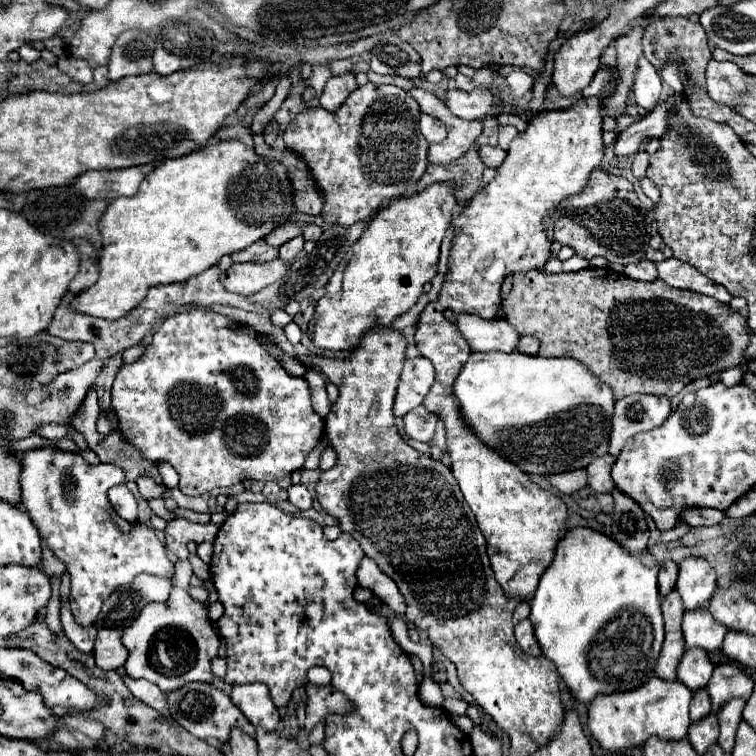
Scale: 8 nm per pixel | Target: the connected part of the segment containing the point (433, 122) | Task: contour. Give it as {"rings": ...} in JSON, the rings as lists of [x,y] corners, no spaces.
{"rings":[[[422,114],[422,118],[420,118],[420,130],[422,130],[424,138],[430,144],[442,142],[446,138],[446,126],[438,118],[432,118],[428,114]]]}

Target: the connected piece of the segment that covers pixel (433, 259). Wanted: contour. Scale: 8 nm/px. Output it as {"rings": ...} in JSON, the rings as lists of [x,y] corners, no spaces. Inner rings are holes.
{"rings":[[[434,184],[414,196],[396,198],[390,200],[390,204],[382,206],[374,214],[362,238],[350,248],[350,260],[344,266],[342,276],[336,270],[326,284],[326,294],[316,302],[314,318],[310,320],[310,328],[308,328],[310,340],[318,348],[326,348],[326,350],[352,350],[358,346],[364,332],[378,326],[390,326],[394,318],[408,312],[420,298],[422,286],[430,282],[438,272],[440,242],[444,238],[444,232],[450,228],[454,206],[456,200],[448,184]]]}

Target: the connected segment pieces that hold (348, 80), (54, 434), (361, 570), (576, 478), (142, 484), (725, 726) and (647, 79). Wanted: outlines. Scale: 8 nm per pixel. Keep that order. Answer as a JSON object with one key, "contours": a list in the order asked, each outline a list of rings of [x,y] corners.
{"contours":[[[[352,72],[332,76],[324,86],[324,92],[320,96],[320,106],[330,110],[330,112],[338,110],[338,106],[348,98],[348,94],[354,88],[358,88],[358,84],[356,84],[356,76]]],[[[44,426],[38,428],[38,436],[48,438],[48,440],[60,440],[60,438],[71,438],[70,432],[64,426]]],[[[362,558],[362,562],[358,564],[358,586],[368,588],[372,594],[376,594],[378,598],[382,598],[398,616],[404,614],[406,610],[406,602],[404,596],[400,594],[398,586],[376,566],[374,560],[370,558]]],[[[572,470],[572,472],[564,472],[564,474],[556,474],[556,476],[548,476],[550,484],[554,488],[558,488],[564,494],[572,494],[580,488],[584,488],[586,482],[586,472],[584,470]]],[[[144,474],[138,476],[136,484],[138,484],[140,494],[142,494],[146,500],[150,500],[150,498],[162,498],[162,492],[166,490],[164,484],[156,484],[150,476],[144,476]]],[[[734,698],[730,702],[726,702],[726,706],[722,706],[722,710],[718,710],[718,722],[720,722],[720,738],[718,744],[726,750],[732,752],[734,748],[734,736],[736,736],[736,728],[742,720],[742,708],[744,708],[744,698]]],[[[640,58],[636,70],[636,82],[634,82],[636,104],[650,112],[660,100],[660,90],[662,90],[662,80],[656,68],[646,58]]]]}

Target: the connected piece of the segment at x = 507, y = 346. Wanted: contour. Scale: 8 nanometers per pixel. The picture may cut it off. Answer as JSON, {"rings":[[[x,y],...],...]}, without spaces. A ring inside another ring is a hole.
{"rings":[[[458,316],[458,326],[472,352],[514,352],[520,334],[506,320],[482,320],[478,316]]]}

